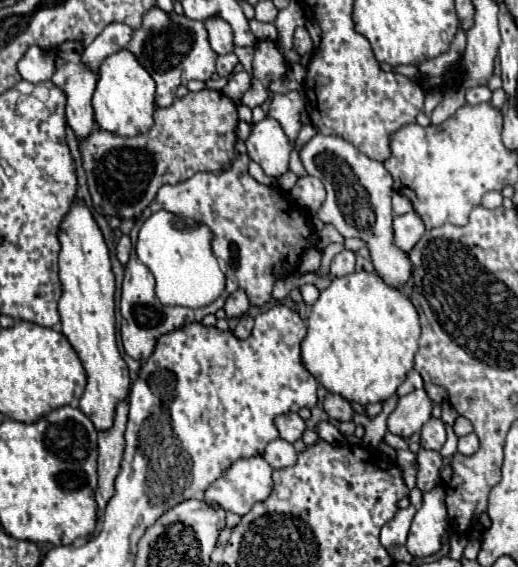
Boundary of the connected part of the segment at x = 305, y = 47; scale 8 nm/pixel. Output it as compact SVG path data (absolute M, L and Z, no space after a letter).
M304 26L296 28L296 32L294 32L294 48L296 48L298 56L310 54L312 48L314 48L314 46L312 46L312 40L310 40L310 34L308 34L308 30L306 30Z

